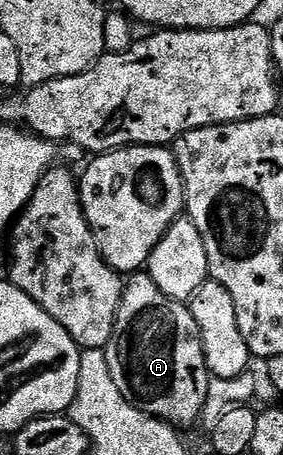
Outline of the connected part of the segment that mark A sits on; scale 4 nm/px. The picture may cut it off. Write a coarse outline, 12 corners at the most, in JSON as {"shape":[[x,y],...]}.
{"shape":[[128,276],[103,350],[119,393],[178,429],[204,416],[199,325]]}

